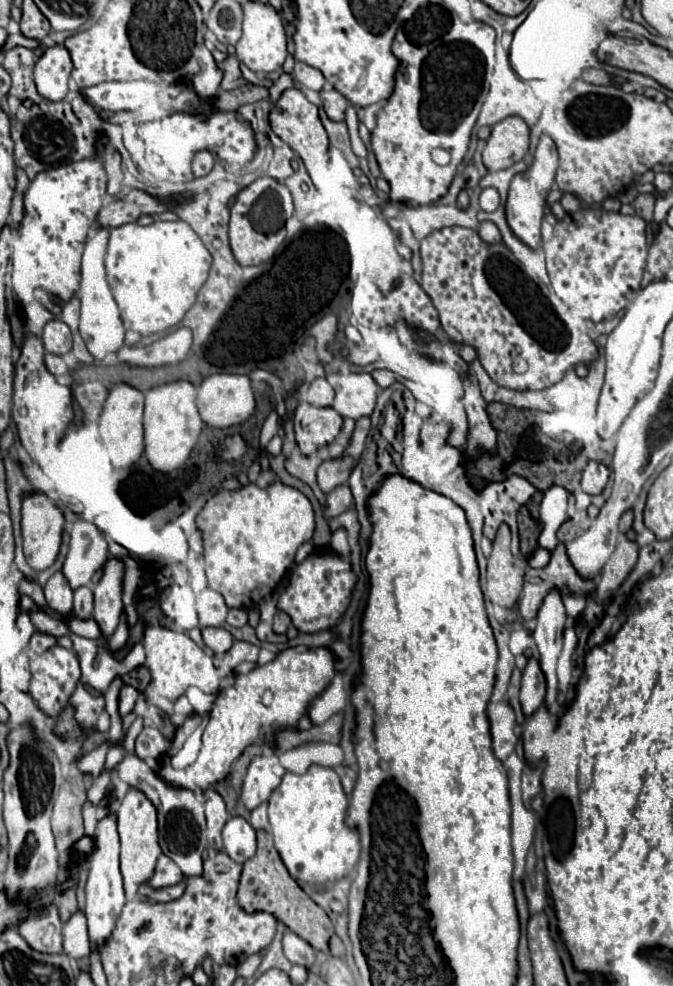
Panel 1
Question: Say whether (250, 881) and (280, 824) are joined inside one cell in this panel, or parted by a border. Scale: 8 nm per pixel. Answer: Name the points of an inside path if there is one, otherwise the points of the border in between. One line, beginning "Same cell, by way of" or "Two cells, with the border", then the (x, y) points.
Two cells, with the border (270, 833), (274, 837), (275, 847), (280, 853), (290, 877), (303, 886)

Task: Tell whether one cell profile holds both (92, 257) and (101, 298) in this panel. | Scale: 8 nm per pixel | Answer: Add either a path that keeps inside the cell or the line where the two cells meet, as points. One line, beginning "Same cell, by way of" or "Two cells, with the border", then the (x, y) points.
Same cell, by way of (92, 278)

